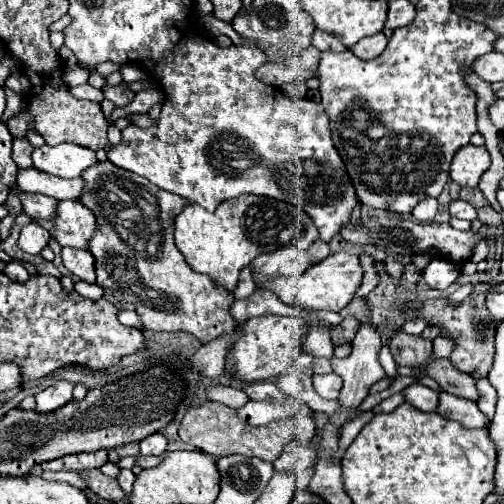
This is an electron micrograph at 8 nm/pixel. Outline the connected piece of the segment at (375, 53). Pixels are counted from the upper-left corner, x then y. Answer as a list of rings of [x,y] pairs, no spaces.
[[[374,34],[374,36],[368,36],[368,38],[360,40],[360,42],[358,42],[356,46],[352,46],[350,50],[352,50],[358,58],[362,58],[362,60],[372,60],[372,58],[378,58],[378,56],[384,52],[386,44],[388,44],[388,40],[386,40],[384,34]]]

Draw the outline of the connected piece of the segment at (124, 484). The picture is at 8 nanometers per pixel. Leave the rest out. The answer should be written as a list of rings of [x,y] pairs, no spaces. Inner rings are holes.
[[[121,469],[120,474],[117,477],[120,487],[126,492],[127,495],[132,492],[135,478],[135,475],[130,469]]]

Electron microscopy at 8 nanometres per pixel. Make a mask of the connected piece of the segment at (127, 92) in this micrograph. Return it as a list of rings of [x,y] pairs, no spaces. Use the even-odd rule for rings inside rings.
[[[122,82],[118,86],[104,86],[102,92],[110,102],[114,102],[114,106],[126,106],[134,98],[134,92],[128,88],[126,82]]]

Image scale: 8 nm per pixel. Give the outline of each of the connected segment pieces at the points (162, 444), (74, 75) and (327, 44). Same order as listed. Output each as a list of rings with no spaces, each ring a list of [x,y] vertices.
[[[156,432],[156,434],[152,434],[152,436],[148,436],[148,438],[144,438],[144,440],[140,442],[140,452],[142,452],[142,454],[160,456],[162,452],[166,452],[166,446],[168,446],[166,438],[164,438],[160,432]]]
[[[68,66],[64,72],[64,82],[68,86],[78,86],[78,84],[86,84],[88,76],[90,76],[88,70],[84,70],[80,66]]]
[[[316,30],[314,38],[312,38],[312,44],[314,44],[320,52],[328,52],[328,50],[332,50],[332,52],[344,52],[344,50],[346,50],[346,46],[344,46],[342,42],[338,42],[336,36],[332,36],[332,34],[328,34],[328,32],[322,32],[322,30]]]

